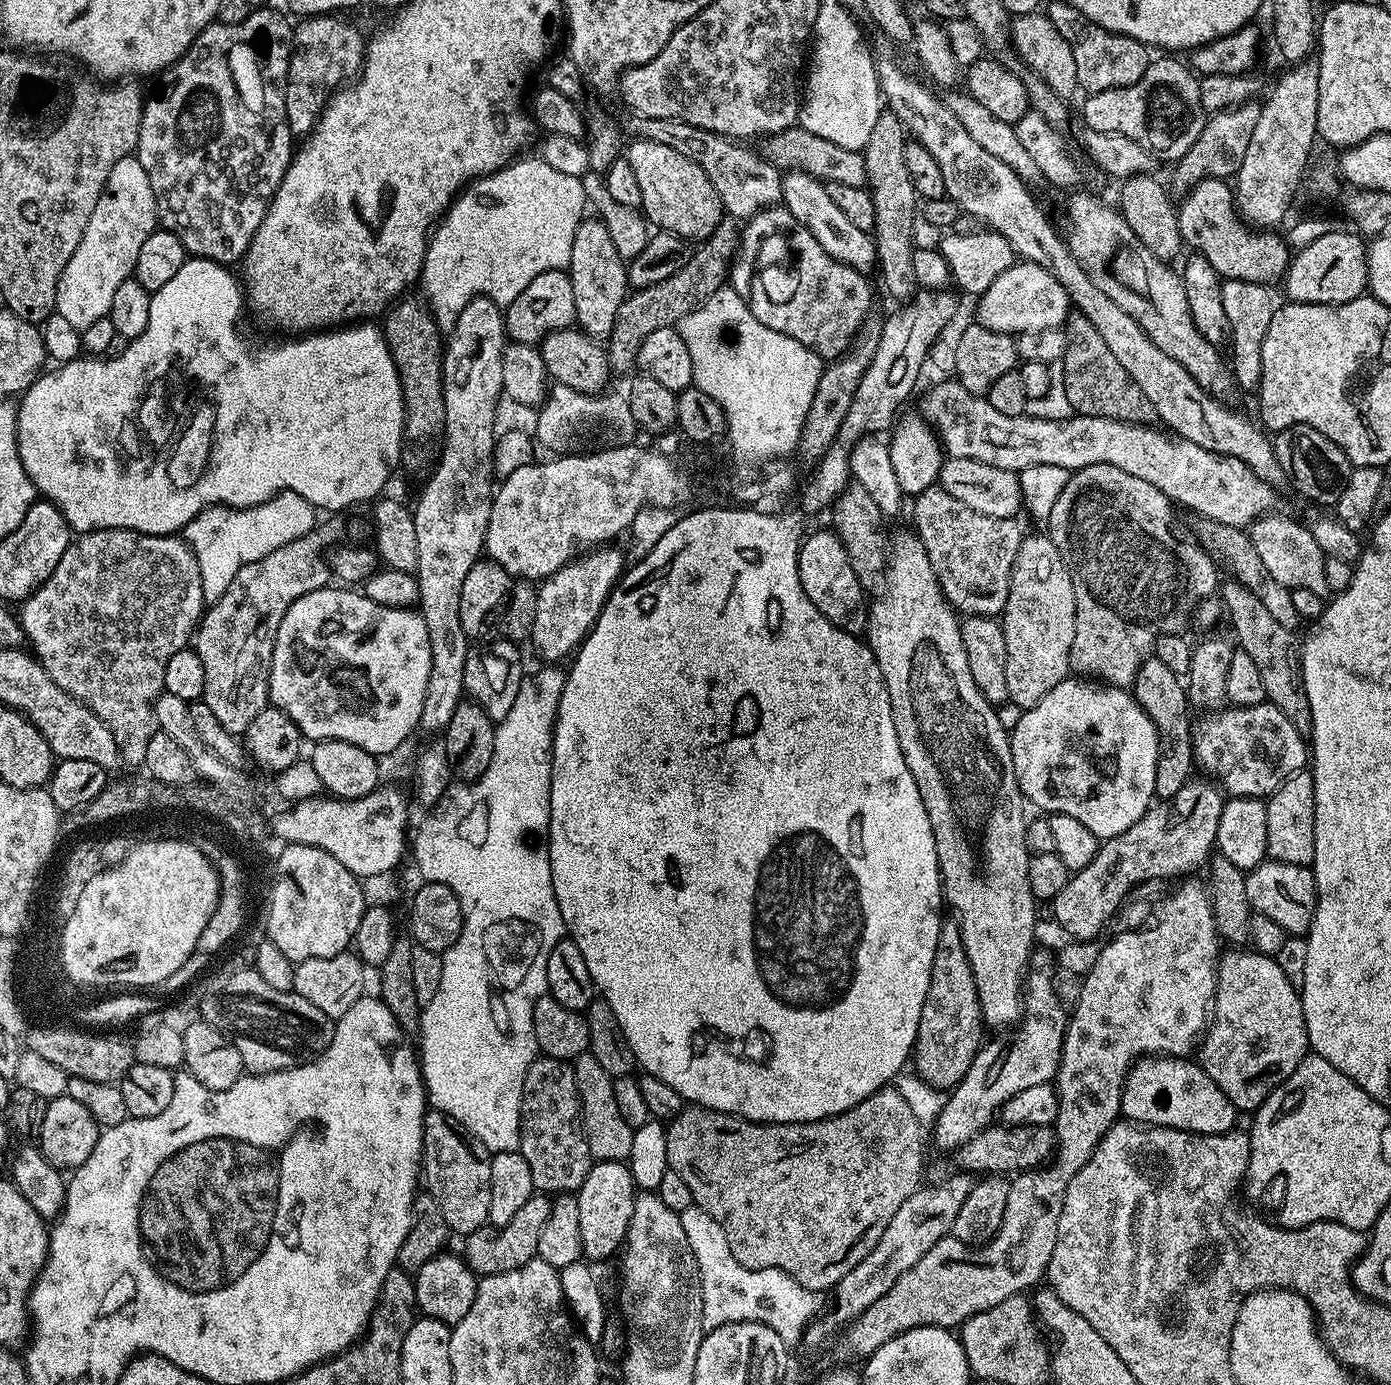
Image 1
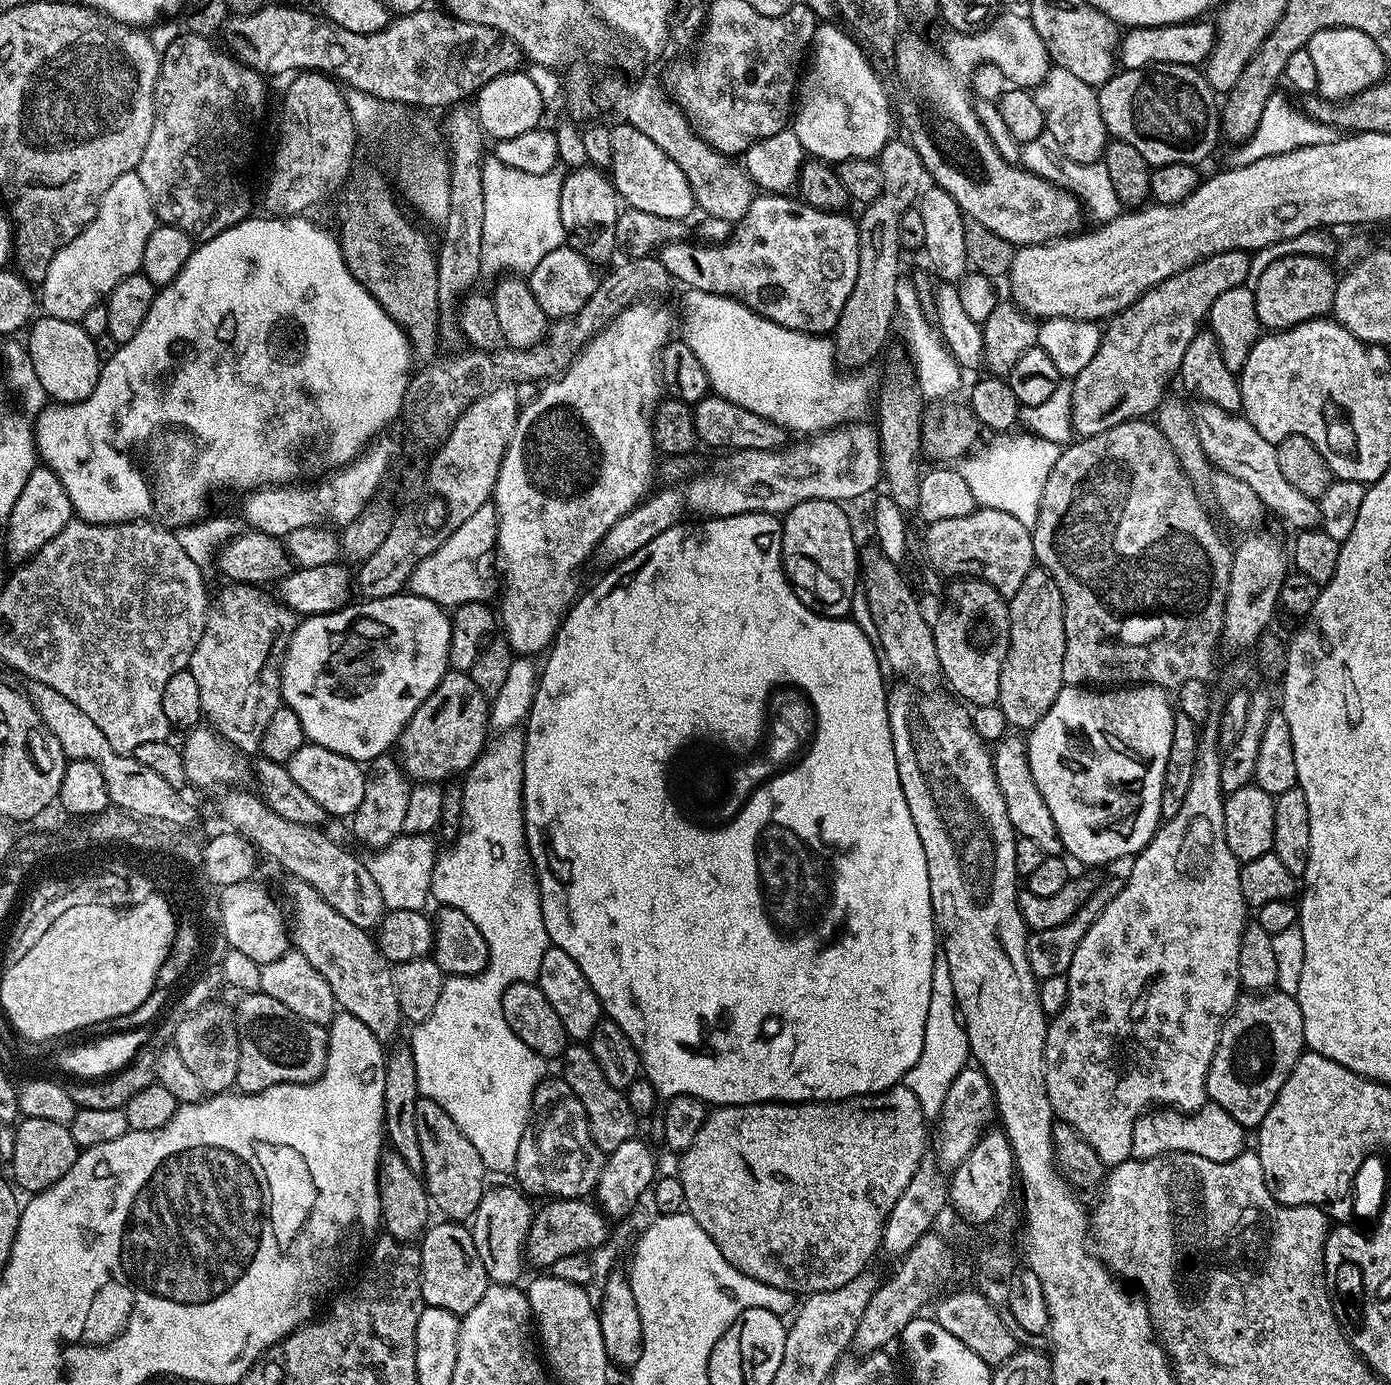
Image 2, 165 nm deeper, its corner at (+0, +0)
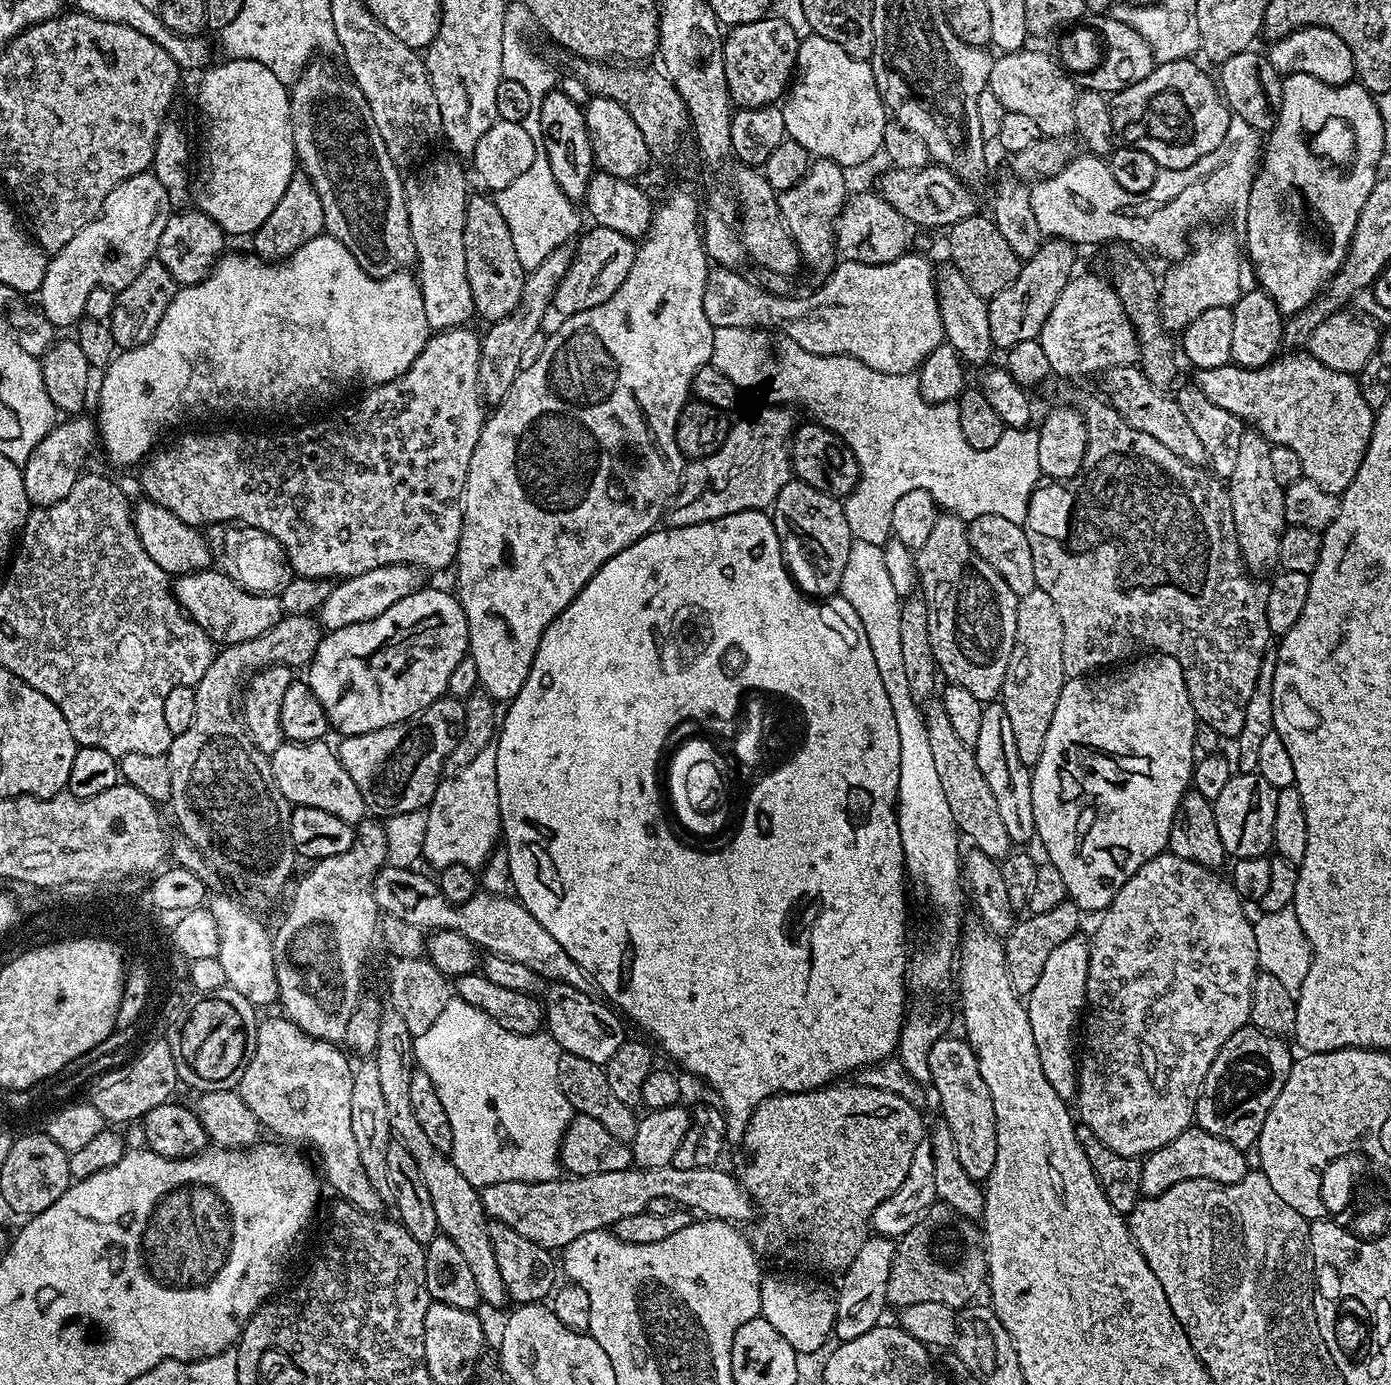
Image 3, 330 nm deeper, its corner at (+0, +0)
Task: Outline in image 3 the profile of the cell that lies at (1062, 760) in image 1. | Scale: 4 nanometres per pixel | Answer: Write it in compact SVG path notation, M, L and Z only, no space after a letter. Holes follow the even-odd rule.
M1144 654L1103 674L1065 679L1062 694L1058 694L1058 706L1054 706L1054 719L1051 720L1050 730L1046 734L1046 746L1042 746L1042 758L1038 758L1038 762L1031 769L1032 801L1034 802L1036 840L1044 847L1044 852L1048 855L1045 856L1047 863L1058 866L1058 871L1062 873L1062 878L1066 882L1068 899L1080 907L1081 913L1103 913L1104 909L1110 906L1110 902L1114 902L1118 890L1122 890L1124 883L1143 864L1150 862L1167 849L1174 814L1192 782L1194 761L1198 756L1195 742L1197 723L1196 711L1190 702L1190 694L1186 690L1186 678L1182 666L1178 666L1174 658L1163 654Z

